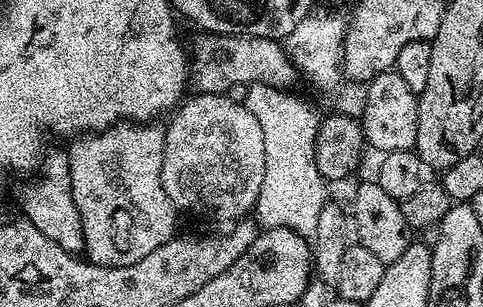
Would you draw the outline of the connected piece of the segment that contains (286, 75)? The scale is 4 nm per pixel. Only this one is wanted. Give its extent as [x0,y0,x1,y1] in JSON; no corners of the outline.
[190,32,298,94]

